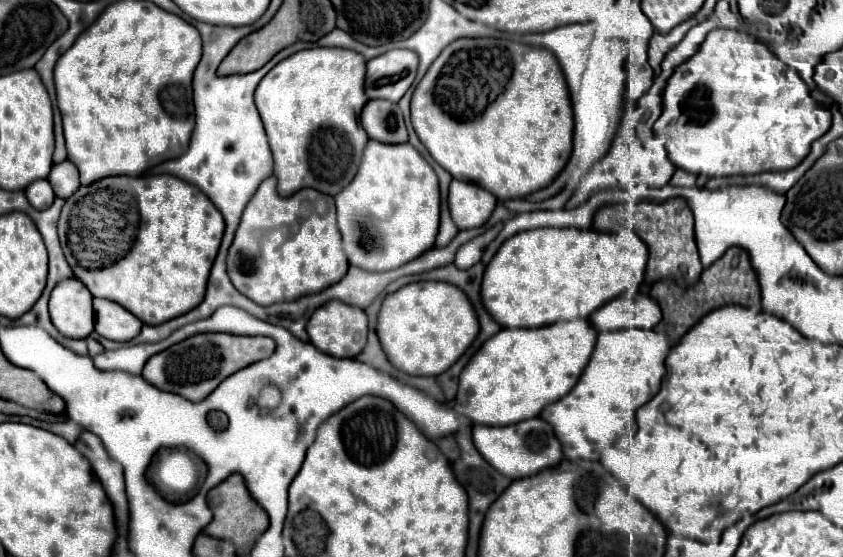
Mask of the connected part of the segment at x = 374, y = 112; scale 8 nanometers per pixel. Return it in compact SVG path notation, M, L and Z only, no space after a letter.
M370 100L362 110L362 126L370 138L386 144L408 142L402 110L394 102Z

